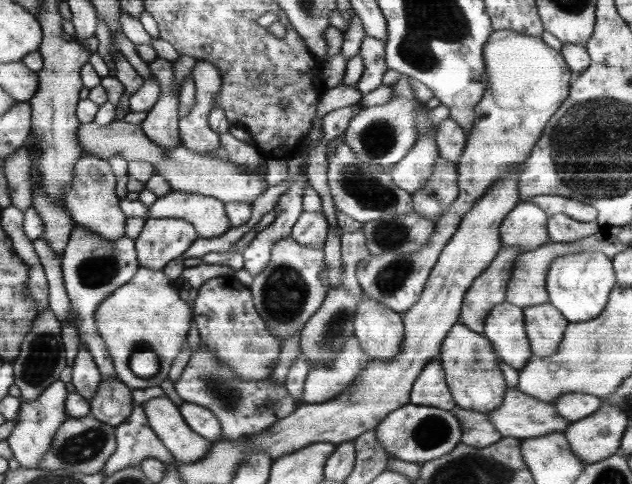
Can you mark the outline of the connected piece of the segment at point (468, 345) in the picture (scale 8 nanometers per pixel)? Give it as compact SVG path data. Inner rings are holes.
M456 323L442 344L440 354L442 366L445 368L446 382L457 408L487 415L489 411L494 412L496 408L502 406L509 386L506 385L505 374L500 370L500 360L489 338L468 329L464 324Z

